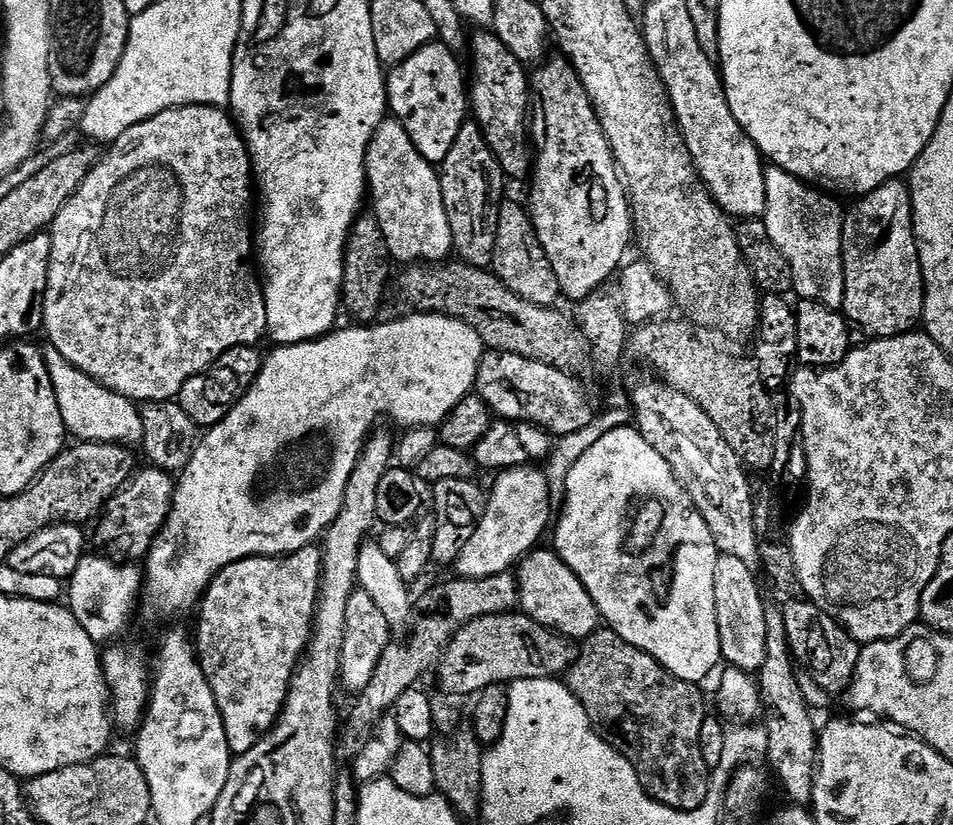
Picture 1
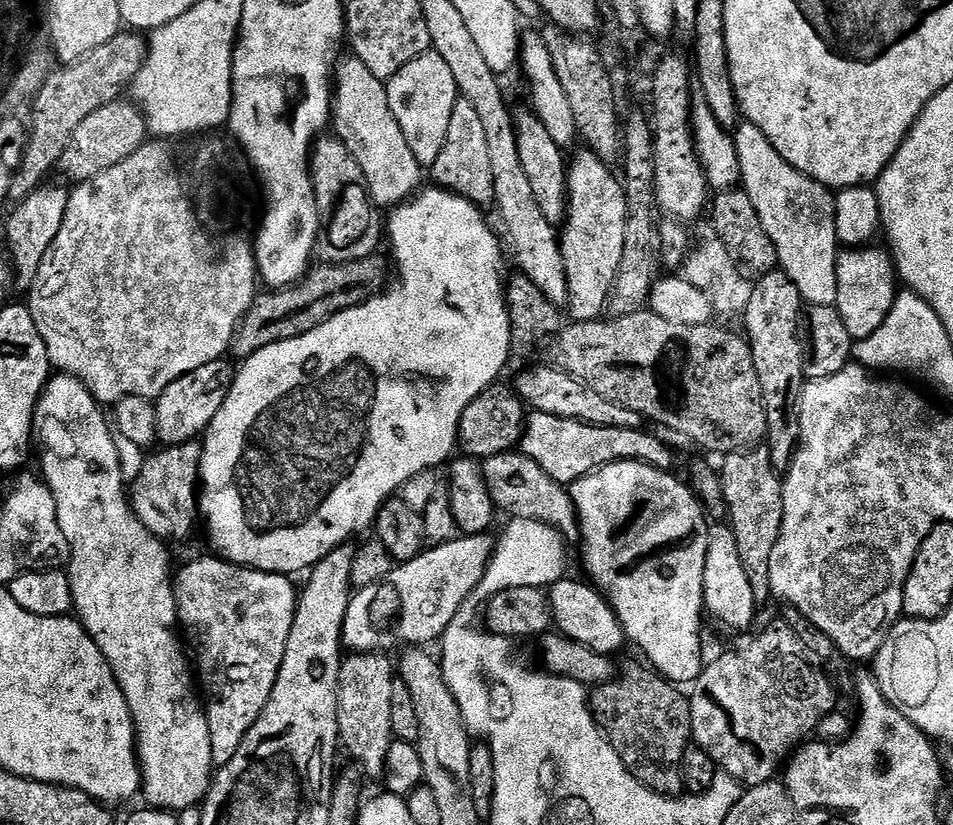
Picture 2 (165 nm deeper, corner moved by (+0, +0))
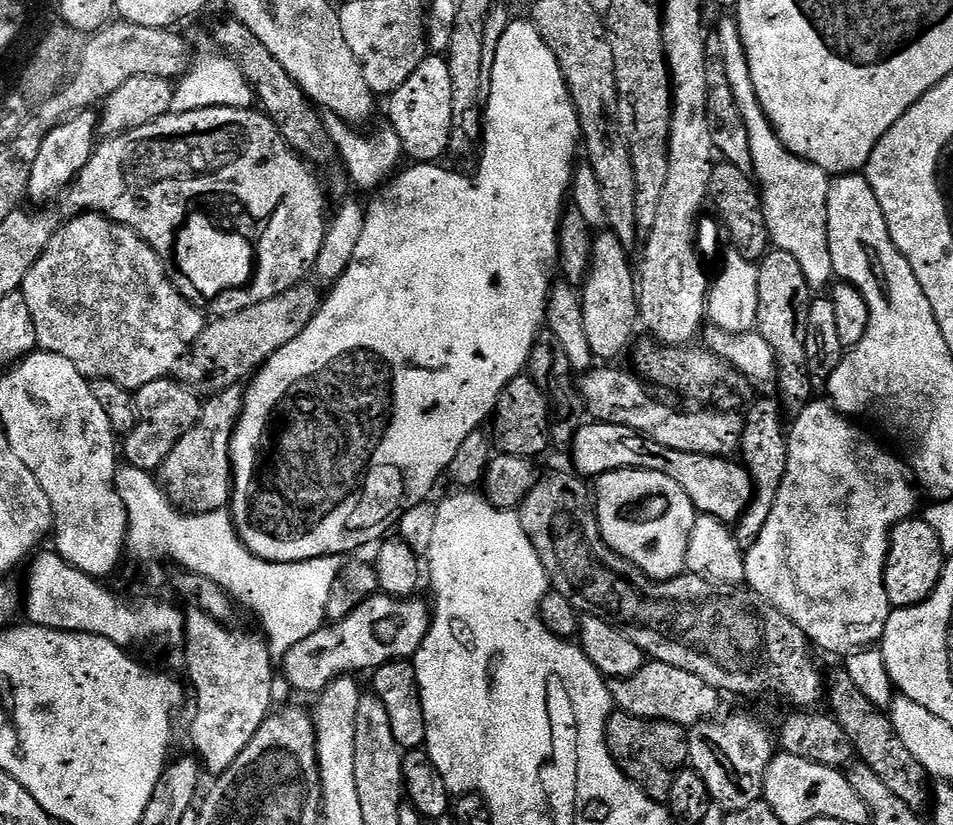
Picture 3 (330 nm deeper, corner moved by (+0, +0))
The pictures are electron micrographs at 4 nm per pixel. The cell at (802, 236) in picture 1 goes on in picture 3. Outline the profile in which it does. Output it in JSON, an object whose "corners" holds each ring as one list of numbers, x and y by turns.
{"corners":[[728,18,716,28,716,36,720,39,719,59,726,66,726,78,730,78,730,90,734,90,734,98,738,102,738,110,742,110,742,122,746,122,746,134,750,134,750,154,754,158,754,180,760,189,760,200,764,204,768,239,773,245,786,254,791,254,802,266,802,274,806,274,809,288,819,290,827,289,833,283,832,259,830,258,830,242,828,241,828,219,826,218,826,198,830,177,827,172,798,158,776,136,772,124,766,118,762,106,758,102,758,94,754,94,754,82,750,78,750,66,746,62,746,50,742,46,740,31,735,19]]}

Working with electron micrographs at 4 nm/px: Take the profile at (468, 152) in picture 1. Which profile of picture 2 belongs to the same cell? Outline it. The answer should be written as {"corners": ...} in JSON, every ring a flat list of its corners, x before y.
{"corners":[[457,99,454,106,454,114,450,114,450,126,446,129,446,143,442,145,442,151,433,162,430,175,433,185,453,192,455,196,466,198,477,206,495,205,494,198,494,173,488,157,488,143,482,121,474,106,470,102]]}

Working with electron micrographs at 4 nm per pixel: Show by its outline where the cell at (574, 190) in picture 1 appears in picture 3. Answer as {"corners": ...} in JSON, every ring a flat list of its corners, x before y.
{"corners":[[601,231,592,241,592,265,582,285,582,322,586,322,586,338,593,357,612,362,633,343,632,331,638,328,638,276,628,265,629,251,614,233]]}

